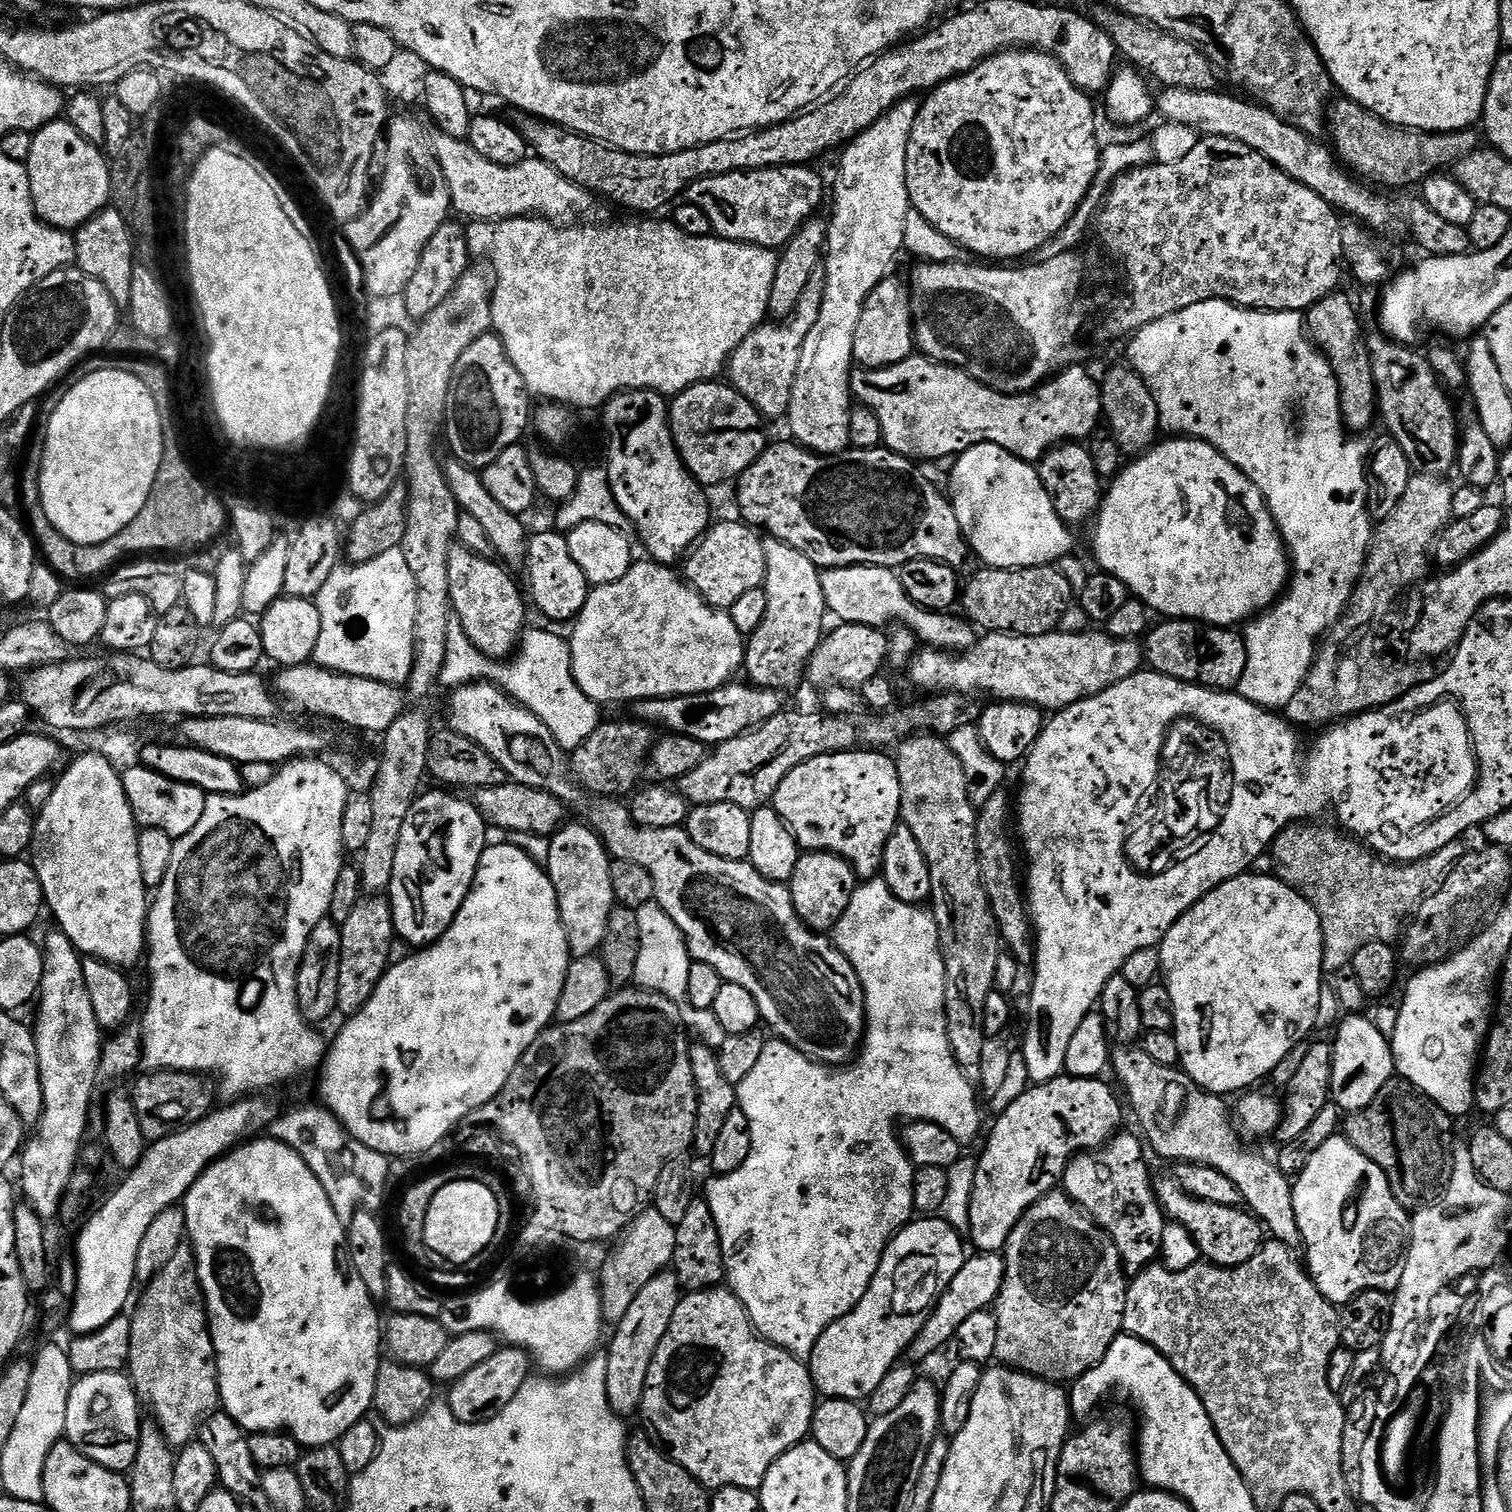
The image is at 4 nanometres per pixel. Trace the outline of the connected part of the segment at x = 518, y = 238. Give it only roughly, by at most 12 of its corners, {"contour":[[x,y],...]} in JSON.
{"contour":[[671,219],[467,225],[533,397],[715,381],[773,249]]}

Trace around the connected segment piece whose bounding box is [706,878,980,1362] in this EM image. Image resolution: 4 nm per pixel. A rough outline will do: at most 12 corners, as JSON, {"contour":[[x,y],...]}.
{"contour":[[883,878],[830,929],[858,1059],[769,1039],[750,1158],[706,1193],[727,1287],[811,1361],[913,1219],[899,1122],[962,1142],[927,907]]}

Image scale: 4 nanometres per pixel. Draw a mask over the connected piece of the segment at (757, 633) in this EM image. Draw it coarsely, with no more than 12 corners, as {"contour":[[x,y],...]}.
{"contour":[[763,541],[766,610],[743,671],[796,688],[826,635],[821,569]]}

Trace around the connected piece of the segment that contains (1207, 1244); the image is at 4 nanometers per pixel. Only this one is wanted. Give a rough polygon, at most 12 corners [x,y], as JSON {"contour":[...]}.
{"contour":[[1171,1175],[1156,1201],[1217,1268],[1237,1268],[1266,1243],[1251,1211],[1186,1194]]}

